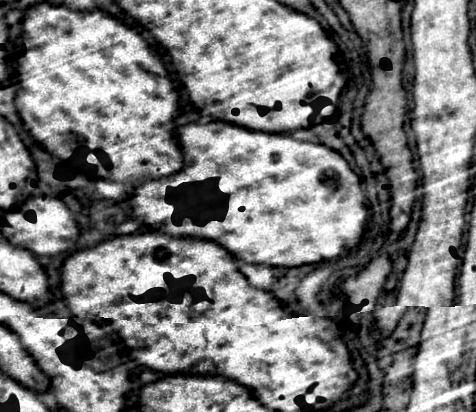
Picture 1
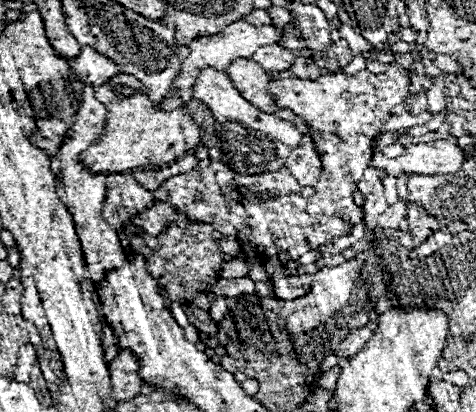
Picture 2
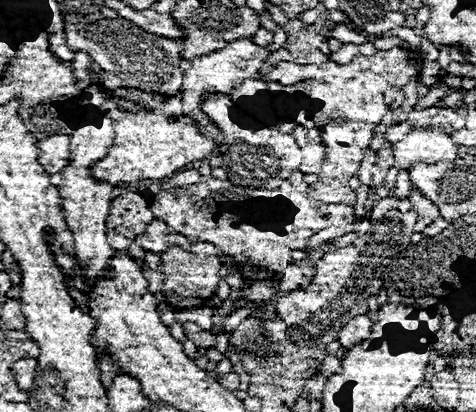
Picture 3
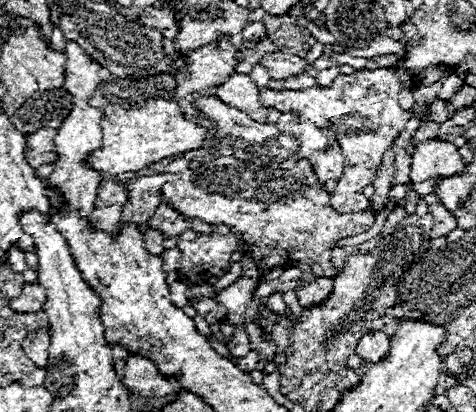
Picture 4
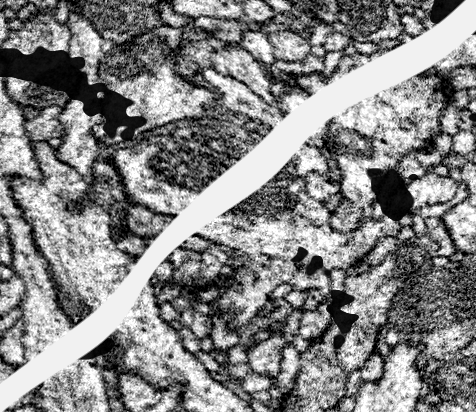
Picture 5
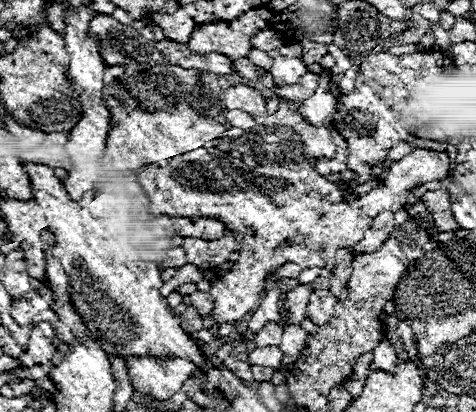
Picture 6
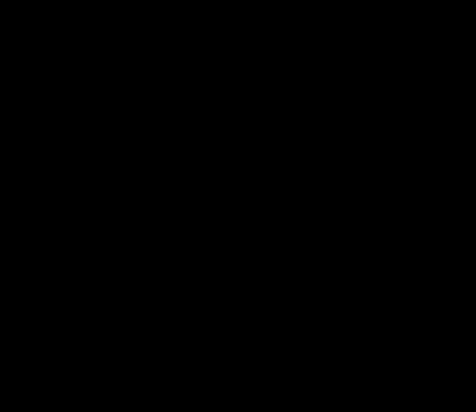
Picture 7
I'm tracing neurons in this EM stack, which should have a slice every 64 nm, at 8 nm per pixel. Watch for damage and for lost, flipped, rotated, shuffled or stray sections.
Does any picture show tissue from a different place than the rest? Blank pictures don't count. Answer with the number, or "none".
1

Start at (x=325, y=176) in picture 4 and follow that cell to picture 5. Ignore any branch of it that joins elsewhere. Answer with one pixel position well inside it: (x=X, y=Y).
(x=319, y=187)

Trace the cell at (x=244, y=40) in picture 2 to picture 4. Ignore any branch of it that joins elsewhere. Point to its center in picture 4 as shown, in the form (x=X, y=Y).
(x=210, y=66)

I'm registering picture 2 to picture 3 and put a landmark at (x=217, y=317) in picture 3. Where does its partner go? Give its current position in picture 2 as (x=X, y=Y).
(x=217, y=302)

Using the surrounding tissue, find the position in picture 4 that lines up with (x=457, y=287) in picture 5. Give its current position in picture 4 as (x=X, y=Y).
(x=463, y=269)

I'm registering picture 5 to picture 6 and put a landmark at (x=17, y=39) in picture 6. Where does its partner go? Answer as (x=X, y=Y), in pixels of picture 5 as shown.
(x=25, y=21)

